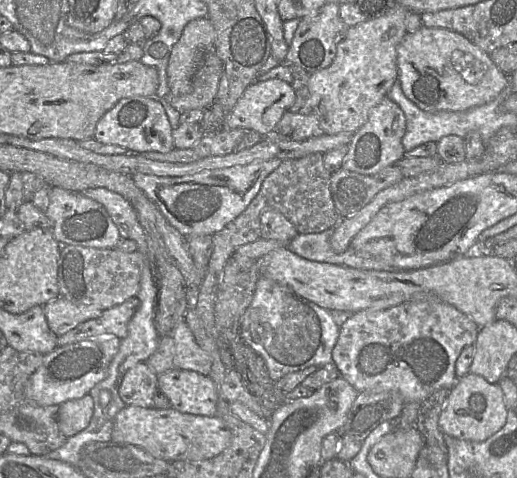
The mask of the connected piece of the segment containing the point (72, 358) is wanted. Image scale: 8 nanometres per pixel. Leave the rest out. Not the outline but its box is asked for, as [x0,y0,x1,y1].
[26,336,121,406]

